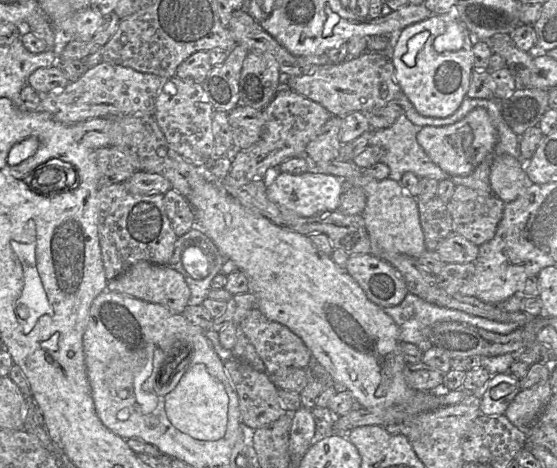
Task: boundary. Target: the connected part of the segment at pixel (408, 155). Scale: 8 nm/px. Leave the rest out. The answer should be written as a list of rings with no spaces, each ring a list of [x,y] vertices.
[[[403,112],[389,128],[374,130],[369,145],[384,150],[379,162],[389,167],[390,179],[400,183],[406,172],[412,172],[419,178],[430,177],[437,181],[453,176],[437,166],[419,145],[416,136],[420,128]]]

